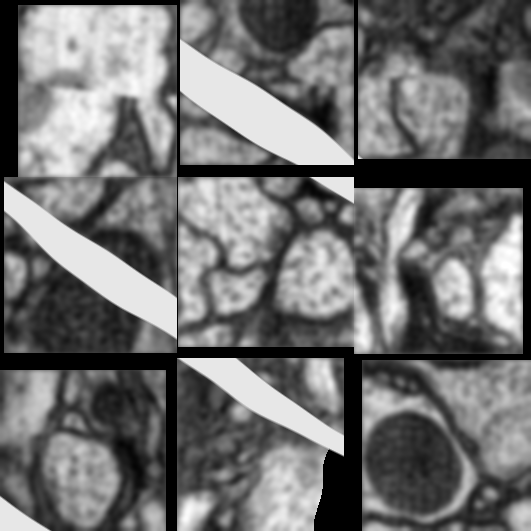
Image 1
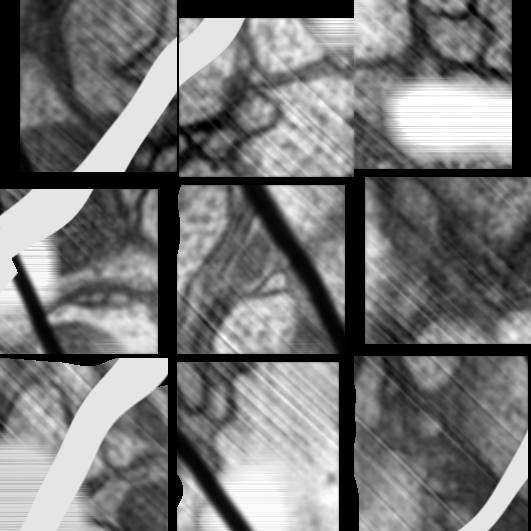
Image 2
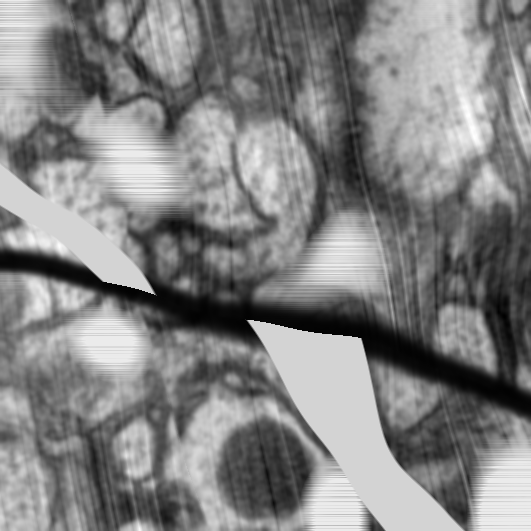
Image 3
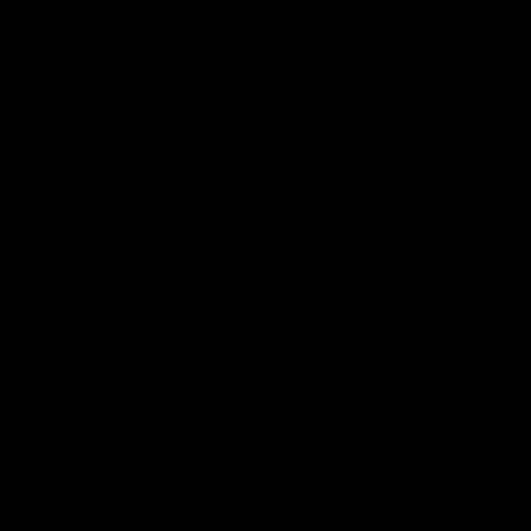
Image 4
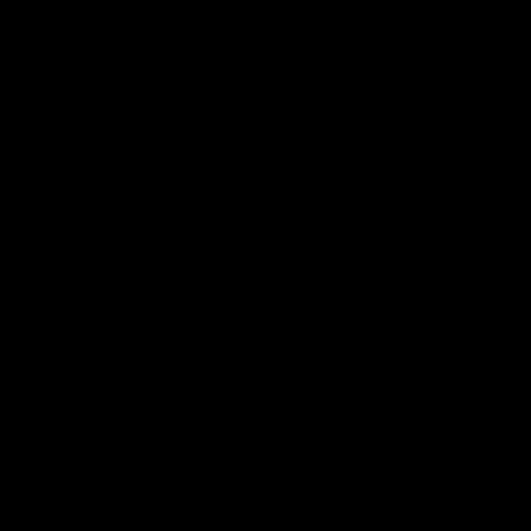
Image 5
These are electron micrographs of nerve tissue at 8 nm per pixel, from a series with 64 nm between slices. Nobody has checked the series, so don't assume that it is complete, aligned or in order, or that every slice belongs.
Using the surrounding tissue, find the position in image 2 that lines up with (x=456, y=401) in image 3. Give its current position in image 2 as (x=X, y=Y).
(x=471, y=469)

